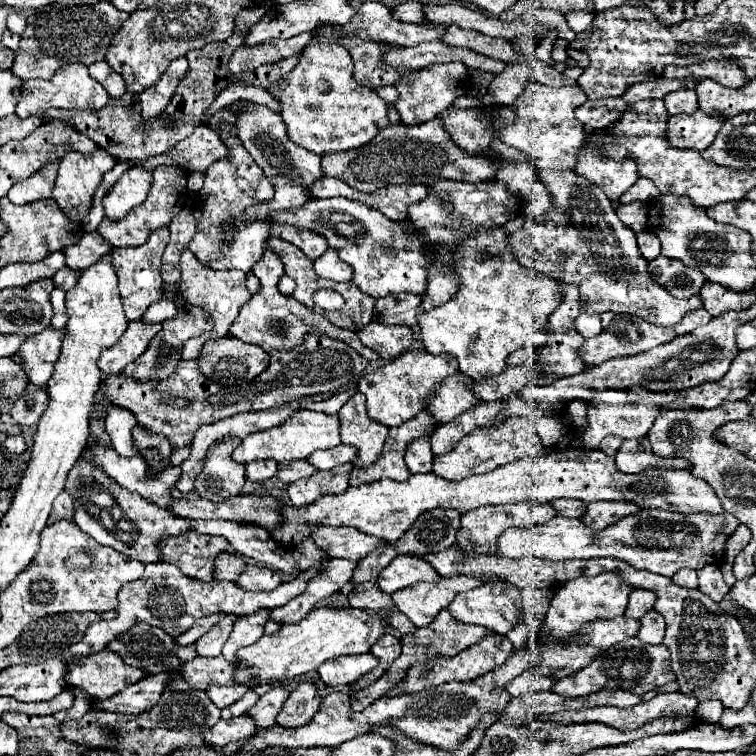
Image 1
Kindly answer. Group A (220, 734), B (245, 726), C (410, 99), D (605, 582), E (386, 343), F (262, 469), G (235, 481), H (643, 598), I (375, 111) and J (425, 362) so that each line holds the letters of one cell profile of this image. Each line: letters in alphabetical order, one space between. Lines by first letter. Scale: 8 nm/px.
A B
C
D
E
F
G
H
I
J

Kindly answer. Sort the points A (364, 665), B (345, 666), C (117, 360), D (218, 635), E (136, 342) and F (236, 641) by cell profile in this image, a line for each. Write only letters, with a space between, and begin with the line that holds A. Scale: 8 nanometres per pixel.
A B
C E
D
F

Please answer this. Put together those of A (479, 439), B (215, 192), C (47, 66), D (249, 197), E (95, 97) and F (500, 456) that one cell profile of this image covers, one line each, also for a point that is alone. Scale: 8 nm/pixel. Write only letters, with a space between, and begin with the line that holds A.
A F
B D
C
E

